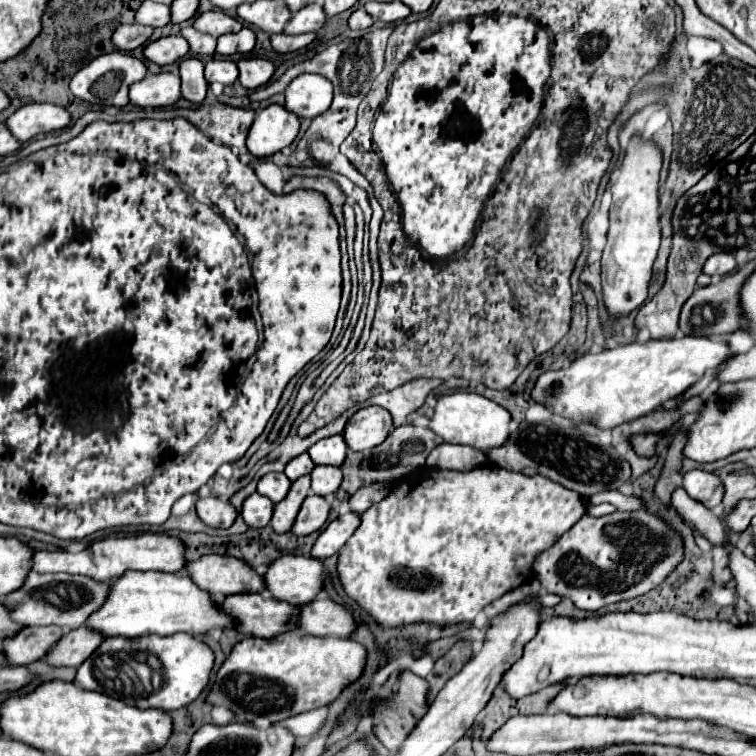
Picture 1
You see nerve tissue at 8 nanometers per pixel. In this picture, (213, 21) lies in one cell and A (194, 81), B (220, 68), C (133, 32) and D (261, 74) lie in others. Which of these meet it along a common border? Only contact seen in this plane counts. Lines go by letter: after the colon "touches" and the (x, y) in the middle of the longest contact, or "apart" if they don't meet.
A: apart
B: apart
C: apart
D: apart

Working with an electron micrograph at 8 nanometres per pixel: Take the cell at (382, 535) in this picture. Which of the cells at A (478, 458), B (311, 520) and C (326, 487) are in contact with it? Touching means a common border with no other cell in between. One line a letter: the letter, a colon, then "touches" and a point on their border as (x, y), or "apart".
A: touches (455, 469)
B: apart
C: apart

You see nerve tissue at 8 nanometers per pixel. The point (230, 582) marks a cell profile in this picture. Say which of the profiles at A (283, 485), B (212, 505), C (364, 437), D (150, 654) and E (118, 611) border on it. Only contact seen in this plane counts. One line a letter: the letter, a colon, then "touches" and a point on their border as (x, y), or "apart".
A: apart
B: apart
C: apart
D: apart
E: touches (198, 586)

